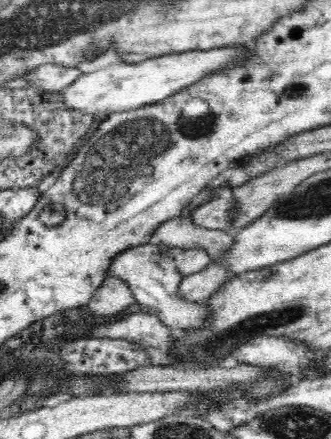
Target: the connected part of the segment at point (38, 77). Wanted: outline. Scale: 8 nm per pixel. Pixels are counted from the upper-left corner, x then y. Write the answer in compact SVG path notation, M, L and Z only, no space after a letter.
M45 65L34 71L28 76L24 76L25 80L30 80L34 89L38 89L44 93L61 93L66 90L72 82L76 82L82 75L81 70L76 67L66 67L59 65Z

